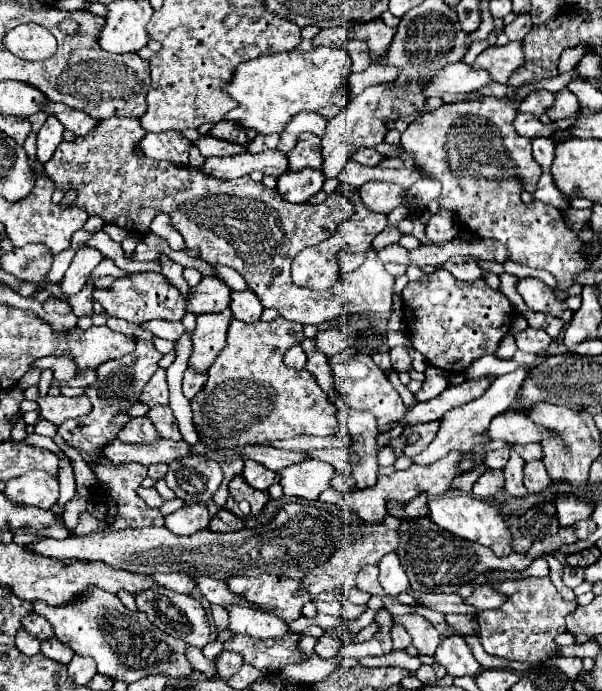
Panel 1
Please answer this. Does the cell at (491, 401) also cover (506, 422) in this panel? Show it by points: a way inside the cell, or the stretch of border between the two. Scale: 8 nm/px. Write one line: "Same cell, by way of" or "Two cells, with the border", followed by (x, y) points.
Two cells, with the border (490, 440), (487, 439), (487, 427), (491, 424), (491, 421), (497, 415), (500, 415), (501, 413), (508, 411), (510, 408)

